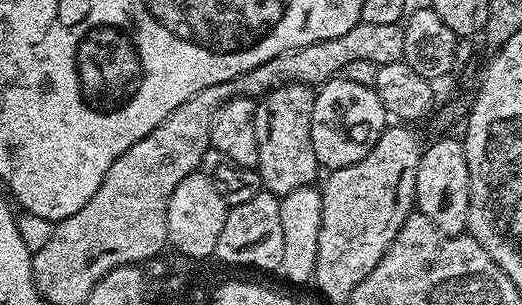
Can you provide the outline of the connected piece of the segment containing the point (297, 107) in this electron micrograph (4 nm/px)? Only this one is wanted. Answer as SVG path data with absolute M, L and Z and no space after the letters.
M288 82L285 86L274 88L270 93L256 102L254 116L254 132L258 136L258 164L260 185L269 194L283 196L303 186L311 186L317 180L316 173L321 173L320 161L314 156L314 140L312 139L312 117L314 116L314 100L316 90L304 82Z

